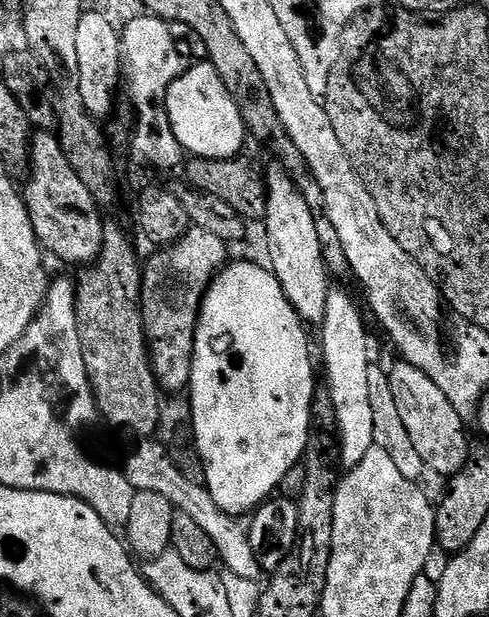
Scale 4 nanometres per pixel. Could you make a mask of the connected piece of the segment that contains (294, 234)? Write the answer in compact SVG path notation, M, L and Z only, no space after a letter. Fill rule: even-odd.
M291 174L276 175L267 180L268 212L262 220L268 234L268 259L270 270L287 293L291 305L305 324L323 324L326 297L330 290L330 272L324 264L322 241L318 237L317 212L309 205L304 192L296 186Z

